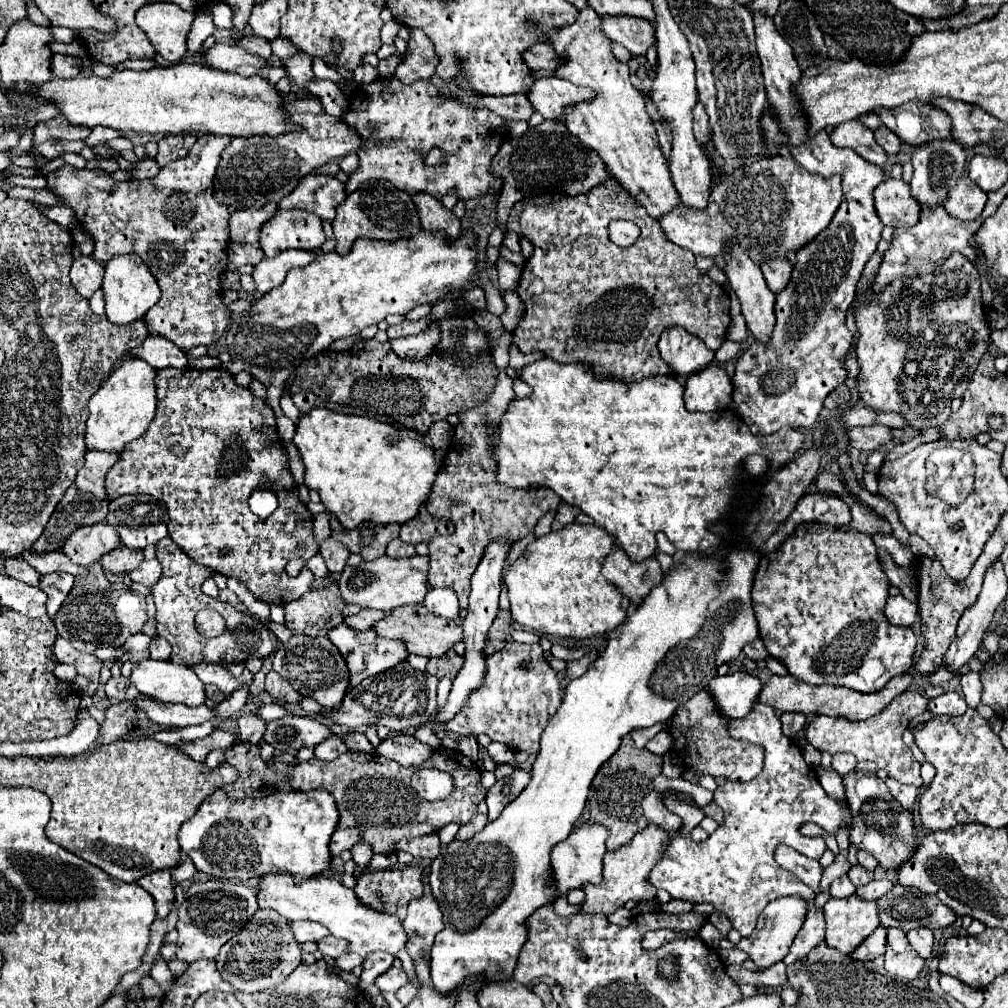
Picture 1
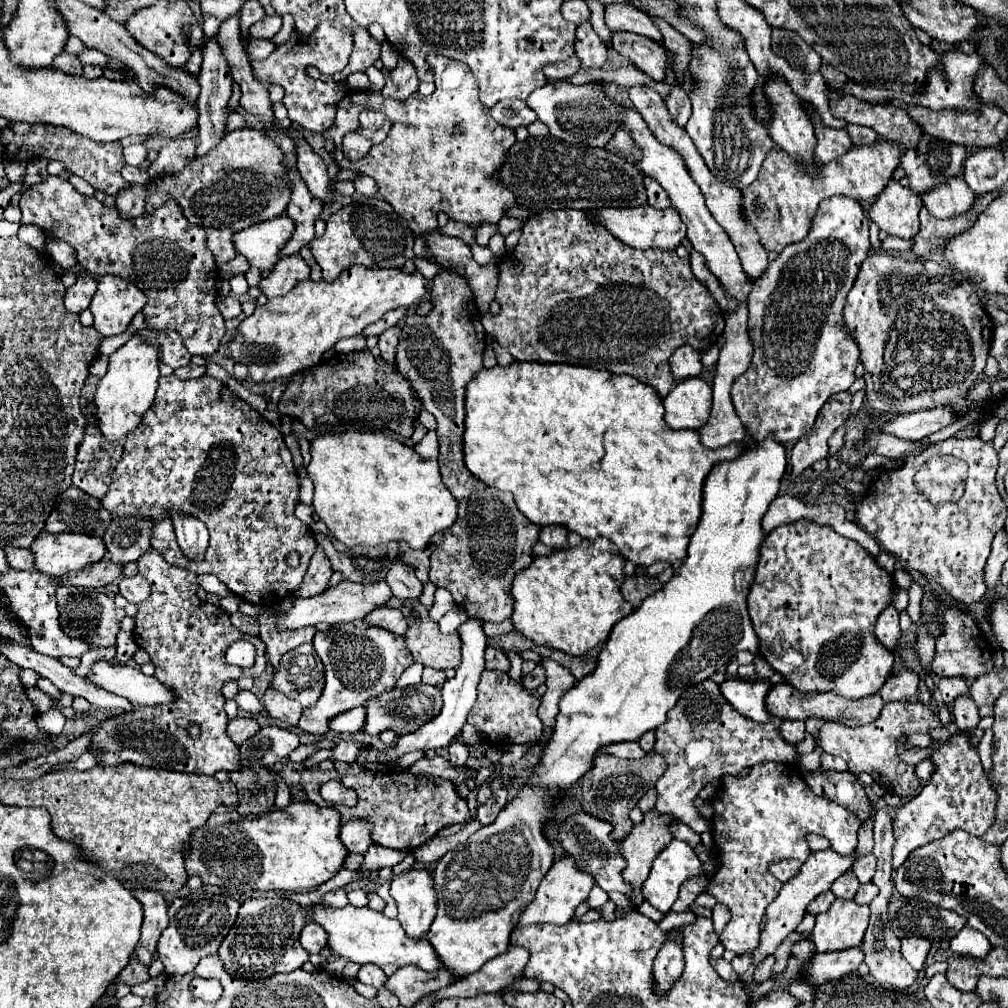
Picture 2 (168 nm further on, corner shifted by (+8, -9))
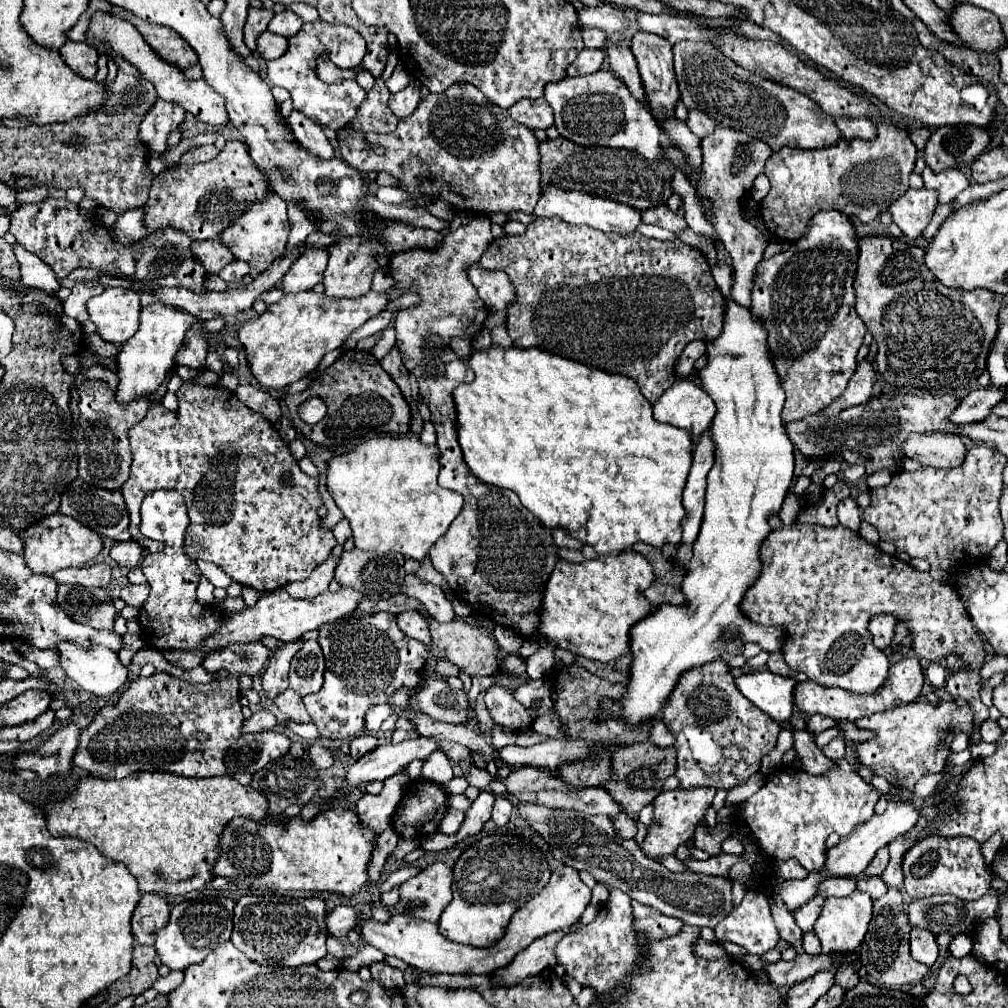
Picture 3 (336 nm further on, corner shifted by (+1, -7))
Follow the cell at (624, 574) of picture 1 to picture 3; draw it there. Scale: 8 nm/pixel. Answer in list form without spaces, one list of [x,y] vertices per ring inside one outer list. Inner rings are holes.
[[[656,581],[650,589],[644,591],[644,597],[654,605],[658,607],[660,603],[672,603],[672,605],[680,605],[684,601],[684,595],[680,593],[678,587],[672,587],[672,585],[664,585],[660,581]]]

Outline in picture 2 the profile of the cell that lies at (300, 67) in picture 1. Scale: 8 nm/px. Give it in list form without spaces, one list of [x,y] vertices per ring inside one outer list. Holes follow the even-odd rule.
[[[297,29],[291,33],[289,41],[279,45],[275,49],[275,53],[271,53],[271,57],[263,59],[263,61],[253,61],[253,75],[261,81],[261,83],[273,83],[273,85],[281,85],[285,89],[285,99],[283,105],[289,111],[289,119],[297,125],[301,125],[307,131],[317,131],[323,133],[325,129],[329,129],[335,121],[335,107],[337,103],[345,97],[346,93],[341,89],[341,85],[335,81],[324,82],[322,80],[311,79],[307,75],[307,55],[311,55],[311,33],[303,35]]]

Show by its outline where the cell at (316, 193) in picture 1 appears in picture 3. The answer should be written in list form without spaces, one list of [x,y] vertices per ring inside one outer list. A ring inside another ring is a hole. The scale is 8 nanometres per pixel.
[[[294,111],[288,117],[288,123],[292,127],[292,133],[294,133],[296,141],[304,149],[310,149],[310,153],[314,153],[314,157],[326,157],[326,159],[334,157],[334,149],[332,149],[330,141],[326,139],[322,127],[316,121],[312,121],[312,119],[304,117],[302,113]]]

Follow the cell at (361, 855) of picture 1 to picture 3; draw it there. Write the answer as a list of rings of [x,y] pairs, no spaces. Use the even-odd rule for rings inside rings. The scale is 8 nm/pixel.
[[[246,895],[234,907],[232,943],[250,961],[260,965],[298,967],[316,963],[326,955],[326,901],[316,897],[288,897],[288,895]]]

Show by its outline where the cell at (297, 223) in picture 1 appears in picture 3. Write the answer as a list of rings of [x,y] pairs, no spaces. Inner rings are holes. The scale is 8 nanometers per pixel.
[[[270,195],[262,203],[254,203],[242,217],[238,217],[236,223],[220,235],[220,239],[226,247],[230,247],[236,259],[250,263],[254,271],[262,273],[274,259],[284,255],[288,233],[290,233],[290,221],[286,213],[286,201],[282,201],[278,195]]]

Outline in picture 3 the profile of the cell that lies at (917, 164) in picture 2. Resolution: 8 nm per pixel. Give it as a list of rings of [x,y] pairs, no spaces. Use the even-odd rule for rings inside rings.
[[[940,127],[934,129],[922,157],[934,173],[964,169],[990,143],[990,131],[982,127]]]

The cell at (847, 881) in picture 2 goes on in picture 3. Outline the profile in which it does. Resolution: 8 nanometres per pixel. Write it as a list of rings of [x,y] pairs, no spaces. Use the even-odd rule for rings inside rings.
[[[830,877],[828,881],[822,881],[822,885],[818,887],[818,895],[822,897],[846,897],[850,893],[854,893],[856,889],[856,879],[850,877]]]

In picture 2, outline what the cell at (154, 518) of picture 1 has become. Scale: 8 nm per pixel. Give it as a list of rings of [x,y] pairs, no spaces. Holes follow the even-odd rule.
[[[113,519],[111,527],[103,535],[103,543],[107,547],[109,559],[113,563],[125,565],[137,561],[143,551],[147,551],[151,537],[151,523],[143,523],[141,519]]]

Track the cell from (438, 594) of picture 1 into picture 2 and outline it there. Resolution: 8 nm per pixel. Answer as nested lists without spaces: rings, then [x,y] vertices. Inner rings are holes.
[[[437,589],[435,591],[435,603],[429,609],[429,615],[431,615],[431,619],[439,621],[451,607],[455,607],[455,601],[453,601],[451,593],[447,589]]]

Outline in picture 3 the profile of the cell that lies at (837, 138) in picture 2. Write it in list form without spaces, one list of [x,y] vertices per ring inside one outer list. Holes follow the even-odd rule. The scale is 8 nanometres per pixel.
[[[676,43],[674,71],[680,85],[680,99],[688,109],[700,109],[724,127],[758,135],[772,147],[772,151],[778,151],[782,145],[794,145],[798,149],[822,149],[836,145],[842,139],[834,119],[818,109],[816,101],[804,93],[798,93],[796,89],[738,67],[710,43]]]

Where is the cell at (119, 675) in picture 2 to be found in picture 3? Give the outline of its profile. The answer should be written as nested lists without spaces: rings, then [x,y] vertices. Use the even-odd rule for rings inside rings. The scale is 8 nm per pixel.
[[[62,643],[62,645],[58,645],[58,651],[60,651],[62,669],[66,671],[66,675],[70,679],[74,679],[82,689],[90,691],[92,695],[110,697],[130,681],[130,675],[128,675],[130,669],[118,659],[118,653],[114,653],[112,649],[106,649],[102,645],[80,647],[80,645],[74,645],[74,643]]]

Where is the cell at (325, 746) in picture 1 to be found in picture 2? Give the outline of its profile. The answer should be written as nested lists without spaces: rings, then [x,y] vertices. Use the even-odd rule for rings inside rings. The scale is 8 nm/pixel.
[[[339,741],[337,747],[331,751],[333,753],[333,759],[337,761],[343,761],[343,763],[355,763],[357,755],[367,749],[369,745],[363,743],[363,741]]]

